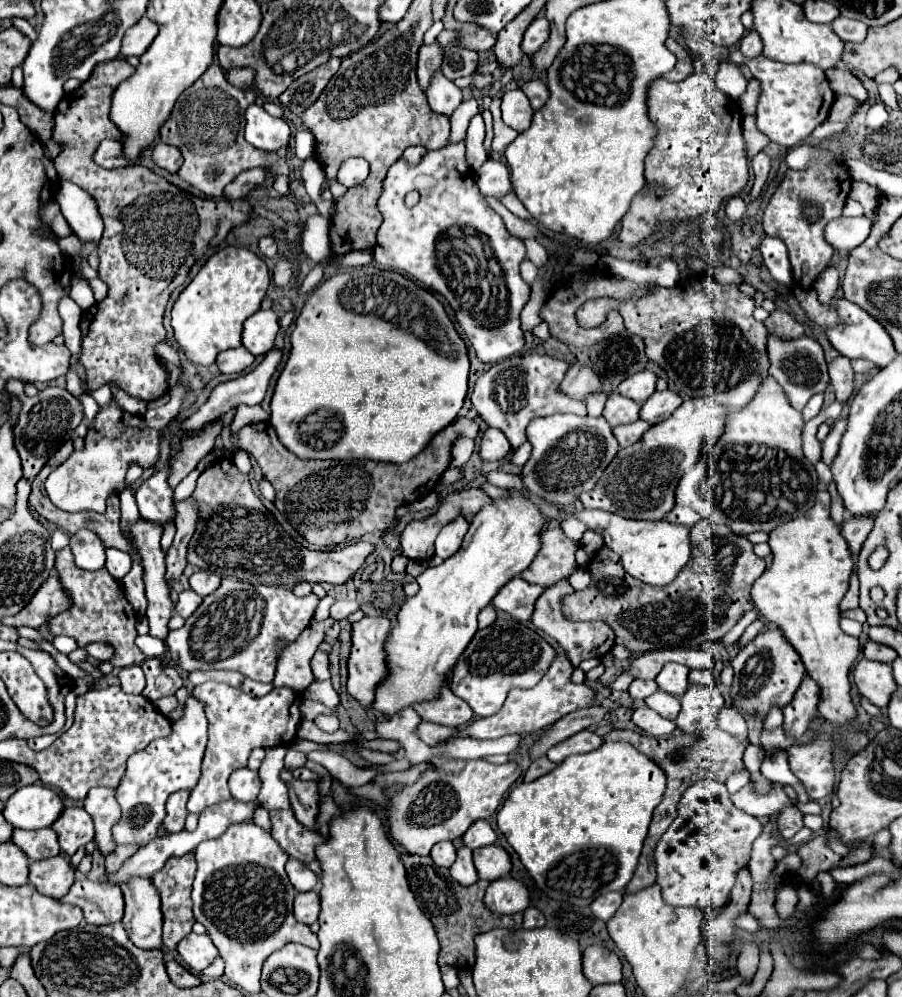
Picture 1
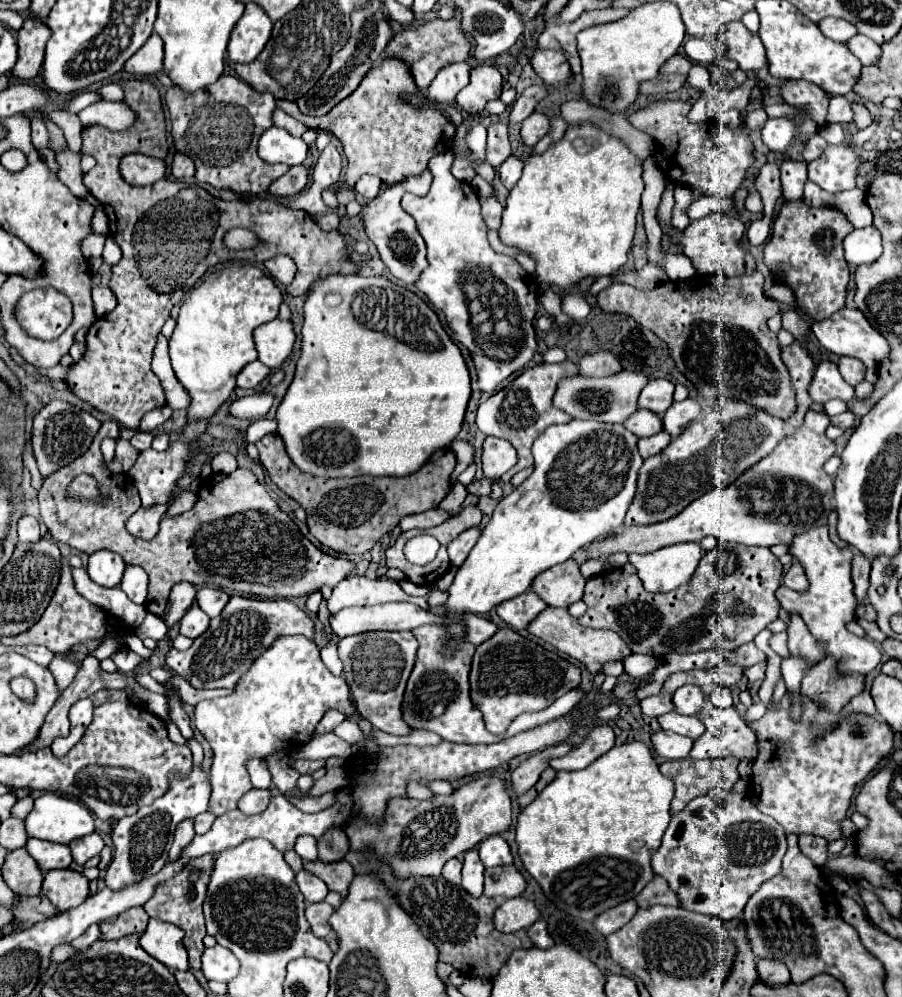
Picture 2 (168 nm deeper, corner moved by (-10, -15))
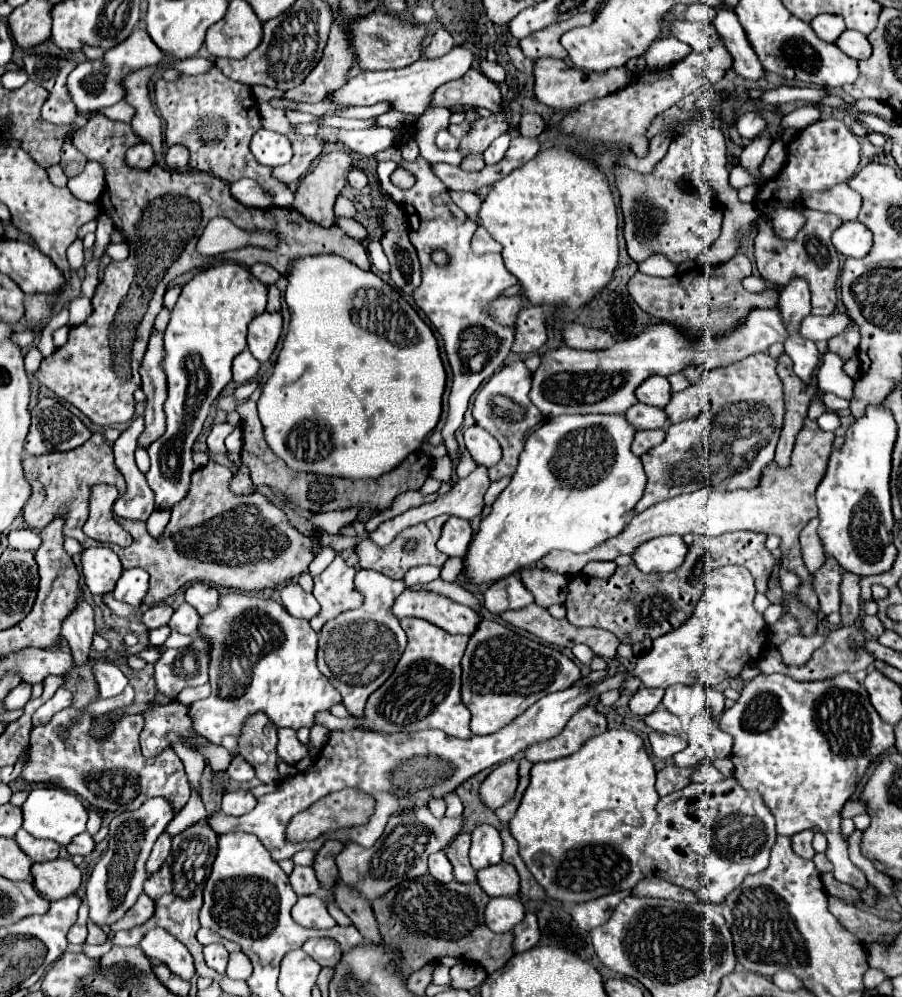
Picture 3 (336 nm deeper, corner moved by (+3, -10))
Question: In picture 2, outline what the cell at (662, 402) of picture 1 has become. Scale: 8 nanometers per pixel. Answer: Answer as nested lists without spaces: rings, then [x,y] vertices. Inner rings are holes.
[[[685,398],[683,402],[673,402],[671,408],[663,416],[663,428],[671,434],[671,438],[677,438],[689,422],[693,422],[701,414],[701,406],[693,398]]]

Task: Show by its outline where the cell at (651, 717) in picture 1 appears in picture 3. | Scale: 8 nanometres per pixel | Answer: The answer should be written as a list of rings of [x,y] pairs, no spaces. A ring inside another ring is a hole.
[[[652,731],[648,735],[648,741],[650,741],[650,747],[652,747],[652,753],[658,759],[668,759],[668,757],[672,757],[674,753],[678,753],[686,747],[686,741],[682,737],[674,737],[674,735],[658,733],[658,731]]]

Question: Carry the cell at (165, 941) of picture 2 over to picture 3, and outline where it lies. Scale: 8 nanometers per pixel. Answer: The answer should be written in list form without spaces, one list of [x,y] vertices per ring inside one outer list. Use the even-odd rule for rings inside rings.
[[[154,927],[150,929],[142,941],[140,941],[140,949],[150,957],[150,959],[158,959],[164,965],[168,965],[168,969],[172,973],[176,973],[178,977],[190,981],[194,975],[194,961],[192,955],[188,953],[188,949],[174,939],[168,931],[164,931],[162,927]]]

